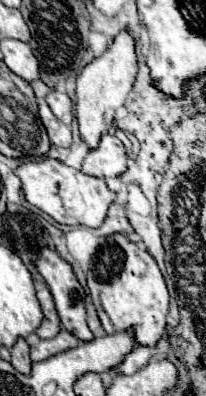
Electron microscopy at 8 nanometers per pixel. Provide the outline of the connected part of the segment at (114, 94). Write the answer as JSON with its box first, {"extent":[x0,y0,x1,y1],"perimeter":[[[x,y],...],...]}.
{"extent":[76,32,138,148],"perimeter":[[[120,32],[114,44],[100,58],[90,62],[78,76],[76,118],[80,124],[80,138],[88,144],[88,148],[96,148],[102,134],[110,130],[114,112],[126,102],[128,94],[132,92],[136,72],[138,72],[138,64],[136,64],[136,52],[134,52],[134,38],[128,32]]]}

